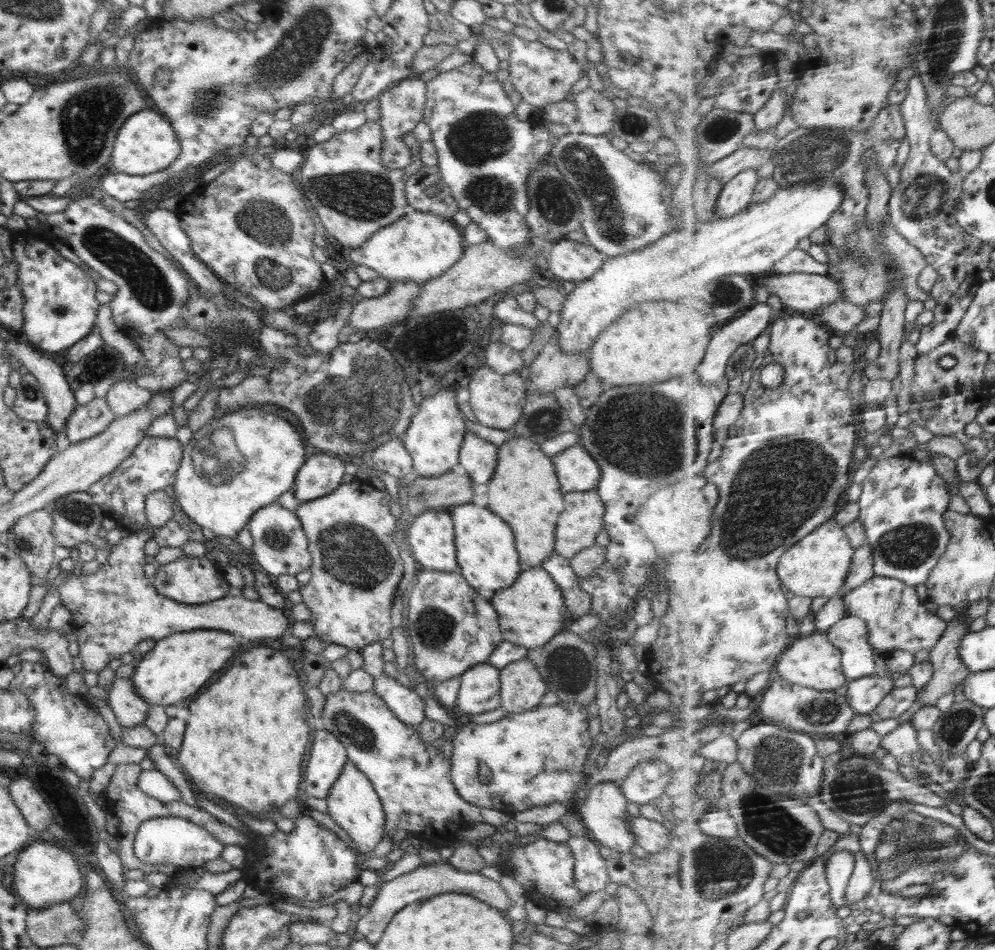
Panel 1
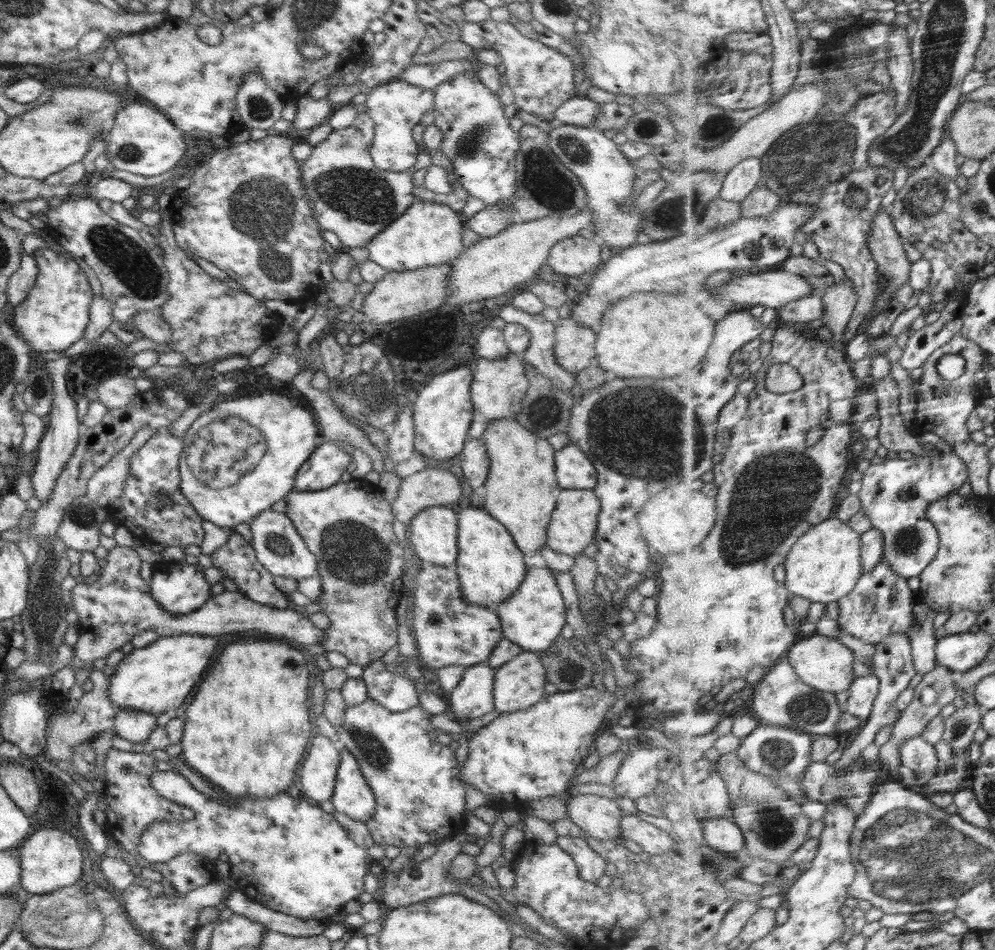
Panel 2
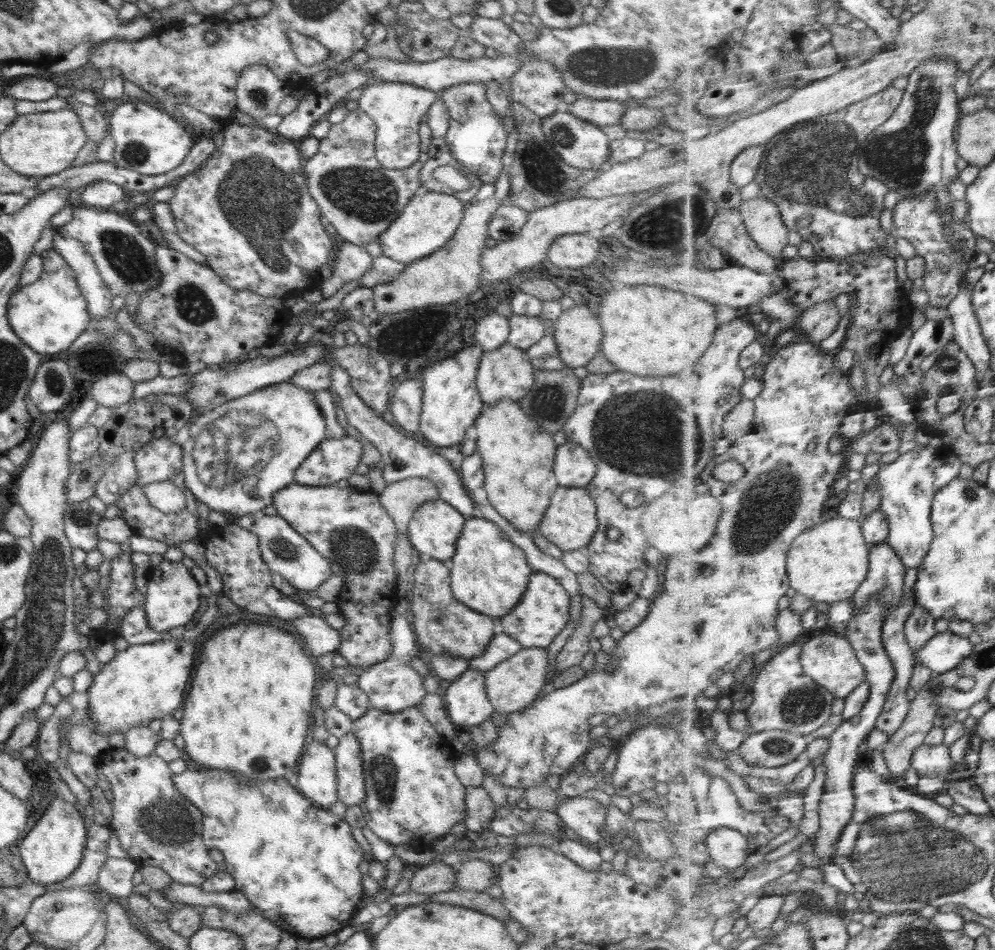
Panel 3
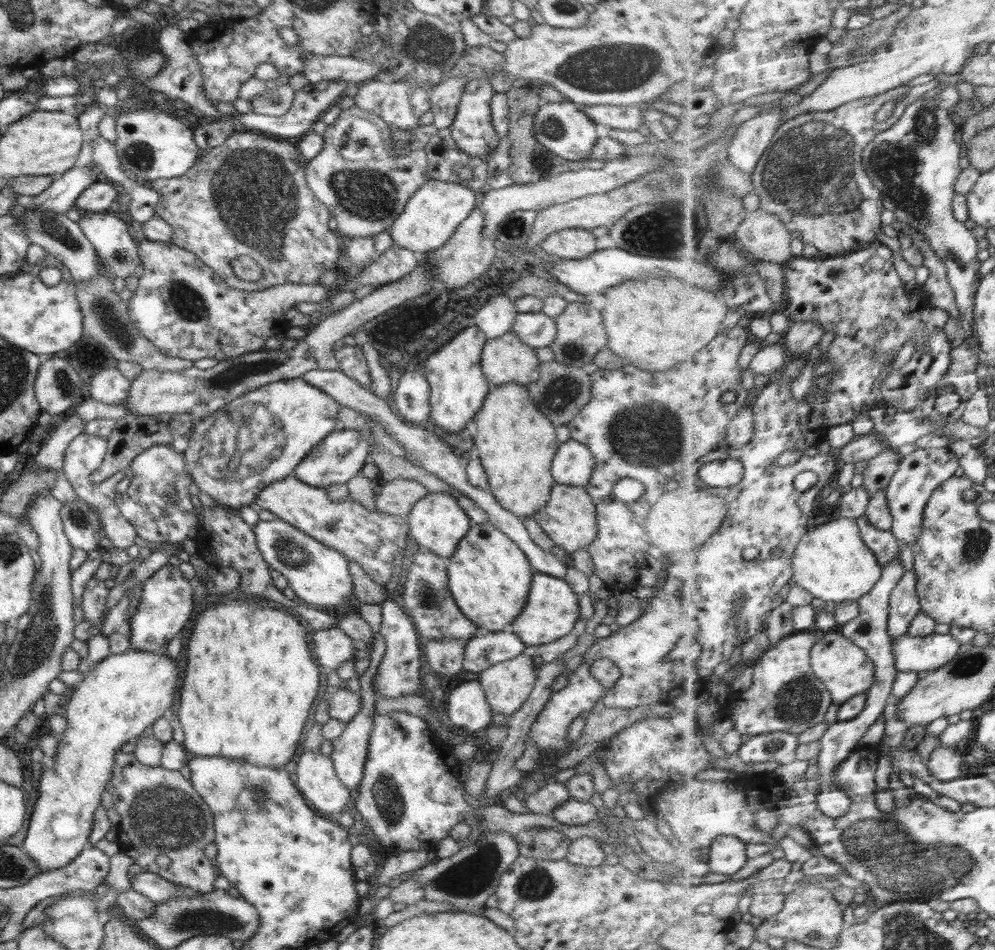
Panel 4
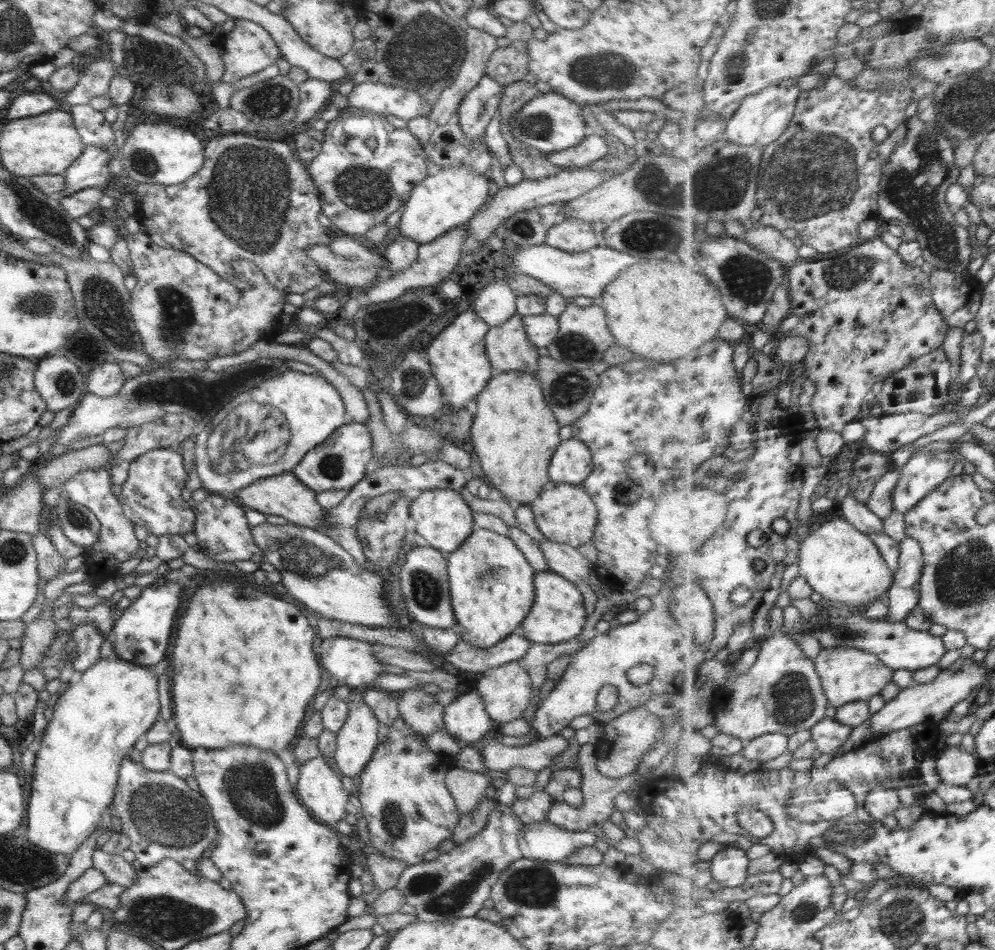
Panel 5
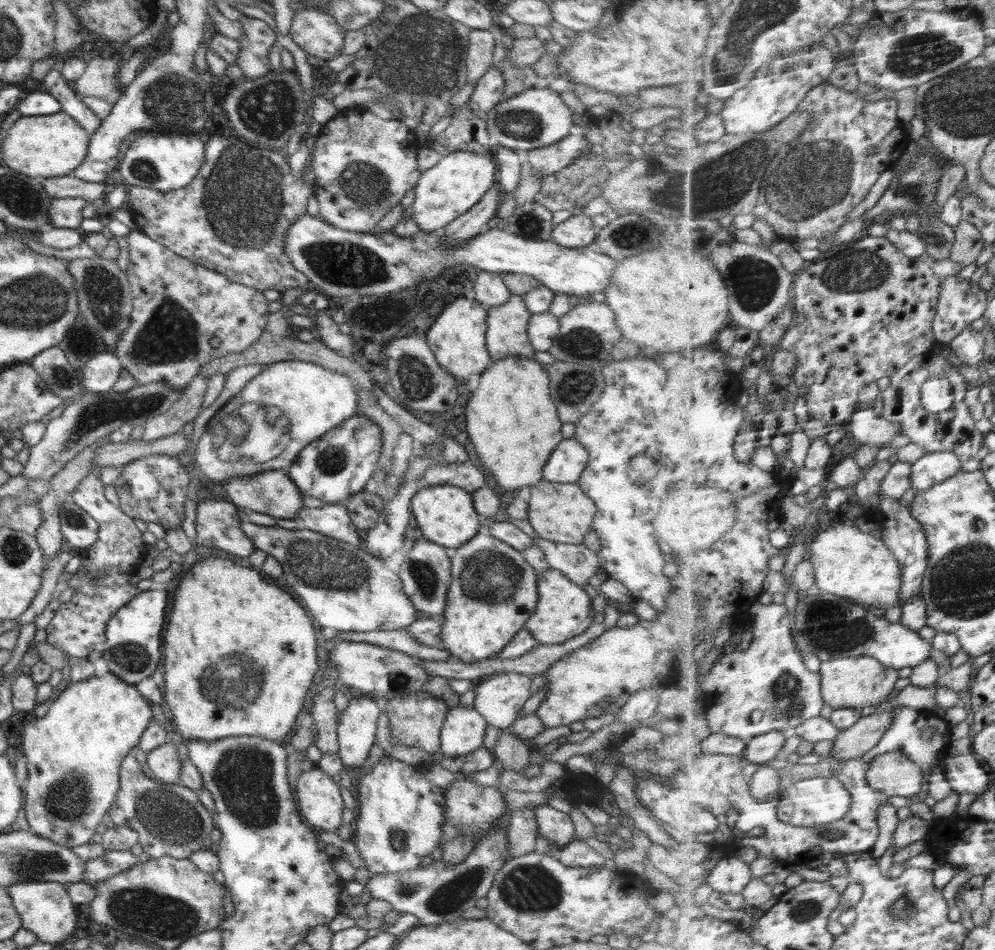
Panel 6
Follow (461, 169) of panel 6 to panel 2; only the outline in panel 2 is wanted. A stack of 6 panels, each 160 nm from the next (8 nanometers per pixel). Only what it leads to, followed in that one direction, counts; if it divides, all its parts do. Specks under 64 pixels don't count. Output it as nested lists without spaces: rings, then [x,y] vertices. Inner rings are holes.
[[[420,201],[411,204],[402,216],[382,229],[367,244],[369,259],[387,271],[404,272],[418,270],[427,266],[450,263],[458,258],[462,245],[461,214],[452,207],[437,202]]]

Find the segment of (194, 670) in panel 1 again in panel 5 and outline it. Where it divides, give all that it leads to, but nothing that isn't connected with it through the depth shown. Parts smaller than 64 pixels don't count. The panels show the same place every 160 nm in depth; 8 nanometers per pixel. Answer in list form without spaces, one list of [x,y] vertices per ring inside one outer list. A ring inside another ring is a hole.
[[[110,656],[106,659],[101,658],[90,668],[82,673],[82,678],[76,683],[72,683],[69,688],[60,696],[52,700],[54,712],[52,720],[47,722],[44,734],[39,741],[39,749],[35,756],[35,769],[31,782],[31,795],[28,798],[28,832],[27,839],[36,846],[43,848],[51,853],[70,854],[73,853],[95,830],[101,825],[102,813],[112,806],[113,796],[117,789],[117,780],[120,764],[123,758],[129,754],[134,747],[134,743],[142,737],[147,730],[160,718],[160,703],[158,701],[158,678],[154,673],[149,672],[148,666],[140,666],[134,662],[126,662],[119,657]]]

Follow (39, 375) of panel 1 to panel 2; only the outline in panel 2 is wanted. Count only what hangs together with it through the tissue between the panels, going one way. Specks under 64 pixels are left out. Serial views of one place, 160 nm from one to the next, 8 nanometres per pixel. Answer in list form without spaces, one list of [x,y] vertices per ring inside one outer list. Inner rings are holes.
[[[62,356],[52,362],[46,362],[43,367],[49,372],[50,378],[53,380],[54,398],[52,408],[47,417],[47,427],[42,435],[42,440],[38,445],[35,453],[35,463],[33,471],[30,475],[30,482],[34,489],[34,497],[41,503],[48,503],[52,489],[58,479],[58,475],[64,470],[65,464],[72,456],[76,448],[81,433],[81,420],[77,417],[76,402],[68,393],[68,382],[66,382],[66,373],[68,372],[68,357]]]

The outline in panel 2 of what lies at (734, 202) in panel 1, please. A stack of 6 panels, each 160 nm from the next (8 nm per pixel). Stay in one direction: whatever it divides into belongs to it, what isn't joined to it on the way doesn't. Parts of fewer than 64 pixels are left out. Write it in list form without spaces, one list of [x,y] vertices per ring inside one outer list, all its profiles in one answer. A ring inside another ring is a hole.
[[[760,157],[750,158],[733,168],[721,189],[721,197],[727,201],[742,202],[750,196],[761,182],[764,167]]]

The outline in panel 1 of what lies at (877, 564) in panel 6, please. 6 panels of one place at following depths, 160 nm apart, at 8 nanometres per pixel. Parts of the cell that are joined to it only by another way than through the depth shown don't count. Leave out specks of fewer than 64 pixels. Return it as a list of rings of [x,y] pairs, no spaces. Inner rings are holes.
[[[835,519],[826,525],[821,525],[820,529],[805,538],[804,542],[800,542],[785,553],[779,569],[781,581],[791,595],[810,598],[826,596],[829,599],[838,597],[845,589],[846,581],[849,580],[856,554],[857,550],[853,547],[851,538]]]

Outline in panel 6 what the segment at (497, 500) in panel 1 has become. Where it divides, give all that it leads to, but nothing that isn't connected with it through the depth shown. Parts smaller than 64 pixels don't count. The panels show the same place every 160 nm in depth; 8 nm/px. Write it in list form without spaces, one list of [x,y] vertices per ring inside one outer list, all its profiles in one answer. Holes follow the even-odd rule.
[[[507,356],[506,358],[501,358],[498,360],[493,360],[490,366],[486,367],[478,375],[478,381],[476,385],[478,388],[471,392],[470,398],[468,398],[468,403],[466,404],[466,418],[468,418],[468,436],[474,448],[481,460],[483,466],[488,468],[490,472],[494,475],[496,482],[502,487],[503,490],[514,492],[515,490],[522,489],[525,486],[534,486],[534,484],[540,482],[542,479],[543,466],[546,464],[547,458],[550,458],[550,454],[554,450],[554,447],[563,439],[560,433],[560,428],[563,422],[559,419],[558,411],[556,410],[556,405],[554,404],[553,398],[550,394],[550,377],[547,372],[542,368],[541,363],[536,361],[536,359]]]

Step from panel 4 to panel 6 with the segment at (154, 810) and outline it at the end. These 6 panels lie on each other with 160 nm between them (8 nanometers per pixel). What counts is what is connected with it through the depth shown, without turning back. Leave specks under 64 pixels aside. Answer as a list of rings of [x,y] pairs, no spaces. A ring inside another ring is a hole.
[[[134,753],[123,758],[119,771],[119,791],[107,812],[107,818],[115,826],[130,827],[139,834],[139,844],[151,859],[172,857],[188,859],[196,850],[207,849],[211,853],[213,842],[210,832],[214,830],[213,813],[198,800],[198,792],[181,783],[162,784],[150,779],[141,770]]]

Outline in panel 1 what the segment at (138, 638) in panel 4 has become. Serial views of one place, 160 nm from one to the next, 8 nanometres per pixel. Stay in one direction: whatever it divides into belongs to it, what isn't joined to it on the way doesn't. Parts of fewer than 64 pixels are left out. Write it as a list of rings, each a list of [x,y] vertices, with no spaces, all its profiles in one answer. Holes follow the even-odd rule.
[[[183,556],[174,560],[174,562],[170,562],[170,564],[157,565],[157,571],[151,582],[158,594],[162,594],[170,600],[188,605],[204,604],[224,597],[230,588],[224,575],[222,575],[221,567],[221,565],[212,563],[205,557]]]

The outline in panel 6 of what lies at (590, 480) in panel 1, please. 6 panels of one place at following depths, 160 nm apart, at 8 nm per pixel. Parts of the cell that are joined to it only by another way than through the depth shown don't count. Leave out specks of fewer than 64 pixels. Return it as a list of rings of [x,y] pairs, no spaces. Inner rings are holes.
[[[562,439],[543,466],[542,479],[558,483],[577,482],[588,461],[588,451],[579,440]]]

